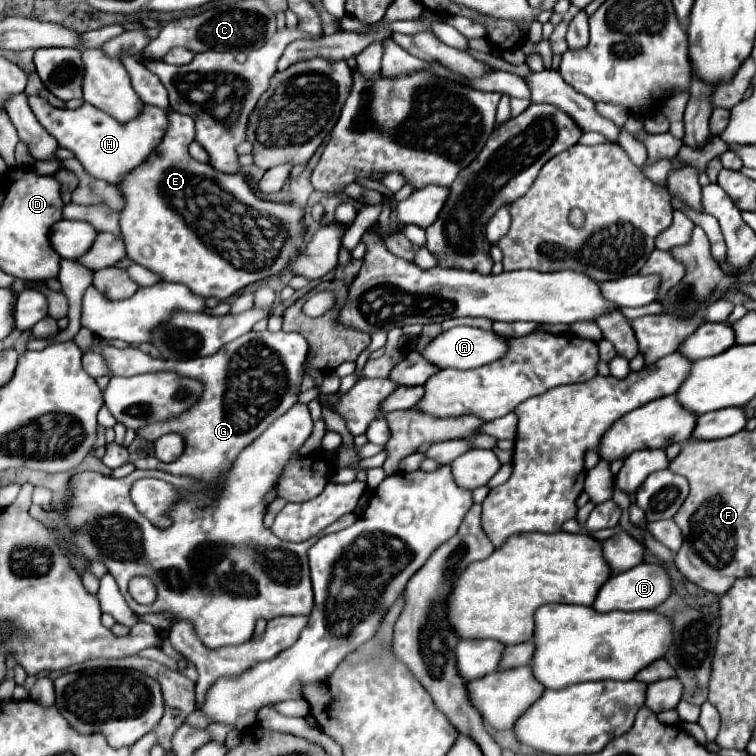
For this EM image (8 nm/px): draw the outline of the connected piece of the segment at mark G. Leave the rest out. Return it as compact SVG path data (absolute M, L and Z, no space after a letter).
M249 331L243 337L227 343L215 355L207 359L189 359L189 361L165 361L155 359L137 347L117 349L117 347L91 347L91 351L101 353L113 375L129 377L139 373L155 371L175 371L179 375L195 377L205 385L203 397L195 407L181 413L177 419L165 423L153 423L137 433L143 439L157 439L165 433L181 433L185 437L185 451L173 463L161 463L155 457L140 458L135 461L135 469L161 469L173 475L191 475L215 483L223 479L223 473L233 463L233 459L253 443L277 417L297 403L301 379L303 379L303 361L307 355L307 341L299 333L255 333Z

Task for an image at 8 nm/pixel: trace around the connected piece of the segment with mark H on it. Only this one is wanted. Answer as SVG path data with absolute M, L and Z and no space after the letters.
M29 97L29 105L37 115L37 121L59 141L61 147L75 153L89 175L113 185L121 183L127 171L139 167L139 163L143 163L143 159L155 151L159 139L163 139L163 131L167 131L167 111L151 105L145 105L143 115L131 123L119 123L89 103L83 103L77 109L55 109L41 97Z

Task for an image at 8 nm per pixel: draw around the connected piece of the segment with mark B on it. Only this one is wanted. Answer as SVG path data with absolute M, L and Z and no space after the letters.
M641 563L629 571L623 571L619 575L609 577L609 581L601 587L593 607L597 611L639 611L639 609L657 609L669 595L671 595L671 577L665 571L663 565L653 563Z

